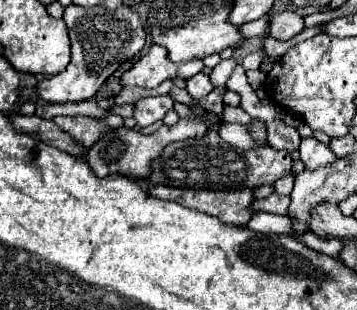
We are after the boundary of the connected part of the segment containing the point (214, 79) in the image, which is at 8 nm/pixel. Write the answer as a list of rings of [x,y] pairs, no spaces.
[[[231,57],[231,59],[223,59],[223,61],[213,69],[213,73],[209,75],[209,77],[211,77],[211,83],[213,83],[215,87],[225,85],[227,79],[229,79],[229,75],[233,73],[233,69],[235,69],[235,59],[233,59],[233,57]]]

